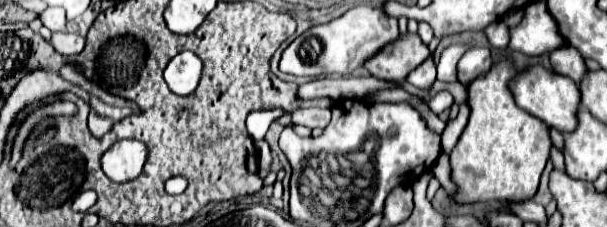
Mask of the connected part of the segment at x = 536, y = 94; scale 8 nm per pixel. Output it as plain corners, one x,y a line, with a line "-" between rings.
534,66
530,70
524,70
522,74
518,74
512,82
510,82
510,90
514,94
514,100
520,108
524,108
526,112
530,112
532,116
540,118
546,126
556,128
562,134
570,134
576,126
578,126
578,118
576,112
580,110
582,98
580,98
580,90
578,84
572,82
570,78
564,78
560,74
550,74
548,70

